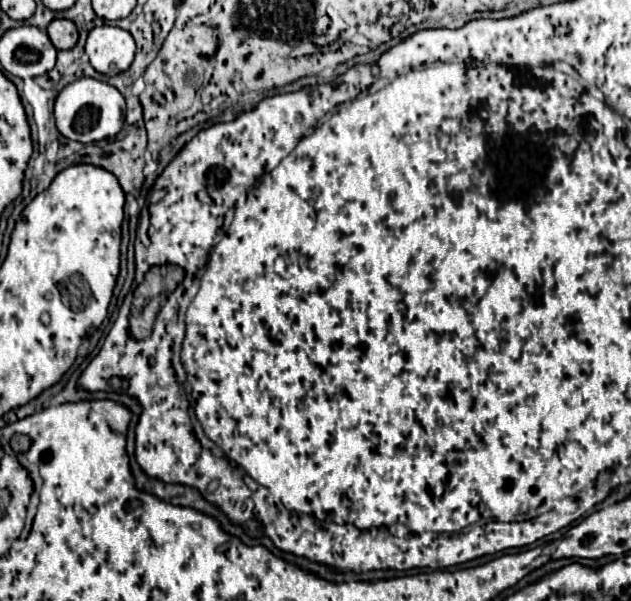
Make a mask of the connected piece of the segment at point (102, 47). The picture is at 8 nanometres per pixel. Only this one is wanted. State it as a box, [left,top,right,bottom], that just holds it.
[85,25,135,75]

